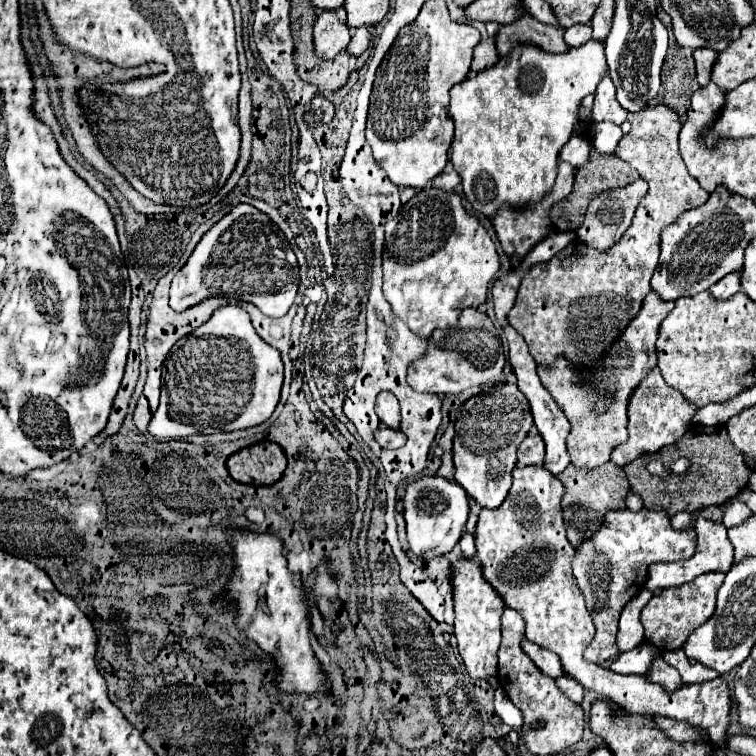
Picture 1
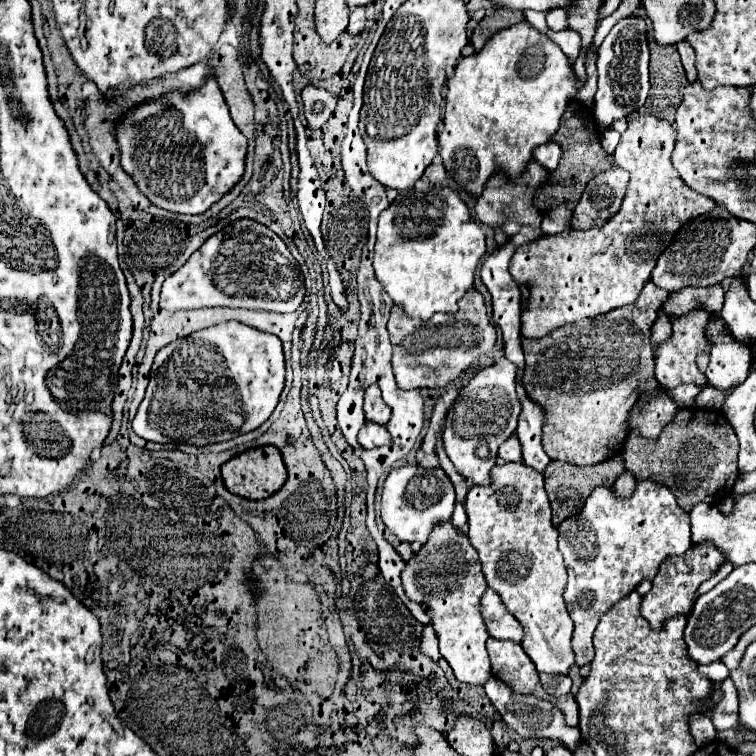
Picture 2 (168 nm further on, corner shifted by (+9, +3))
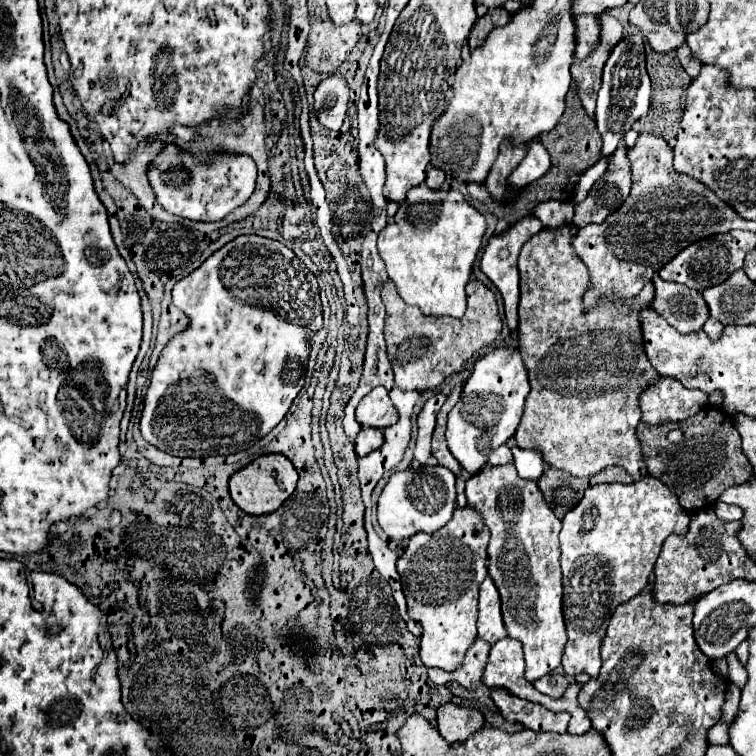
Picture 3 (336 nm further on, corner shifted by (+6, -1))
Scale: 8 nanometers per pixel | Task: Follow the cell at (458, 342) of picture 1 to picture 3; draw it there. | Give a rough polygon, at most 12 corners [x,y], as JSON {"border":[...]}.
{"border":[[390,280],[384,336],[398,388],[438,388],[502,332],[494,292],[460,320],[424,316]]}

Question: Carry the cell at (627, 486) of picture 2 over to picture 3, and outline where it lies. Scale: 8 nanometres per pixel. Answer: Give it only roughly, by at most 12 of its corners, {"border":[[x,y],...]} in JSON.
{"border":[[576,226],[520,252],[520,448],[646,476],[632,304],[584,312]]}

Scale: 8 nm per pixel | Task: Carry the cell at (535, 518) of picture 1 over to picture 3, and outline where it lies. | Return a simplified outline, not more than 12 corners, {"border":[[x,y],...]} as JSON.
{"border":[[514,464],[466,480],[526,680],[560,666],[562,522]]}

